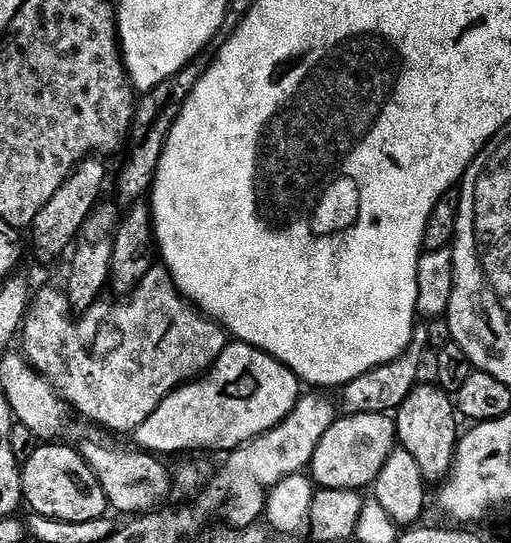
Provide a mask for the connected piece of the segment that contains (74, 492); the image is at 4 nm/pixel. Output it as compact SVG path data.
M46 442L38 447L25 463L22 469L22 495L25 503L30 504L30 512L52 518L53 520L63 520L64 522L92 522L92 518L100 518L107 515L108 505L104 486L100 484L96 474L88 466L88 462L83 458L81 451L77 447L69 448L63 442Z

